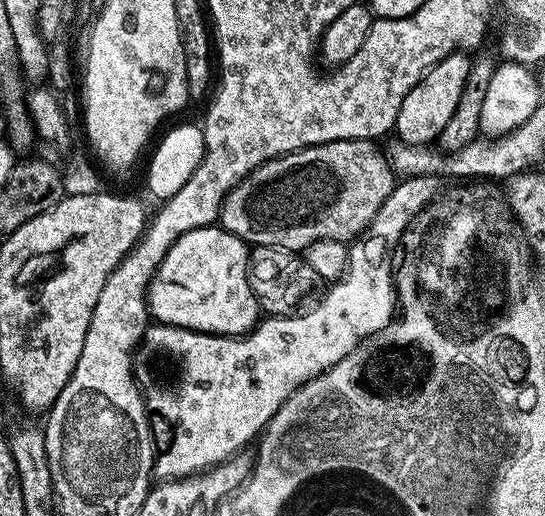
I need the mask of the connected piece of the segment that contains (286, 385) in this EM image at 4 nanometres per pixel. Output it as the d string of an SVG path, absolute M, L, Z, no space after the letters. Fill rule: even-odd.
M428 174L403 178L397 182L375 213L367 236L351 242L343 273L327 286L329 289L325 291L324 298L313 309L308 309L305 313L296 311L291 315L265 316L248 333L240 336L199 333L194 329L159 323L149 324L145 328L144 336L134 350L134 376L145 406L155 416L157 413L158 416L165 417L173 429L172 442L154 457L154 473L157 478L175 479L199 475L209 467L224 463L231 453L242 448L252 436L253 440L263 430L297 386L323 374L331 365L347 357L363 337L377 333L395 318L398 302L394 275L390 267L388 269L380 264L380 244L384 239L399 238L405 232L404 227L407 224L409 226L416 214L435 198L438 181L437 176Z

